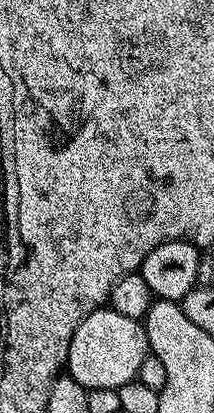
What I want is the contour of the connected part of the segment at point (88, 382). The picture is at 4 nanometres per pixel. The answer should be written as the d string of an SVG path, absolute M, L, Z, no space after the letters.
M110 307L95 309L82 323L70 339L67 376L73 377L84 389L120 389L126 383L140 376L142 359L150 355L148 336L141 322L126 319Z

